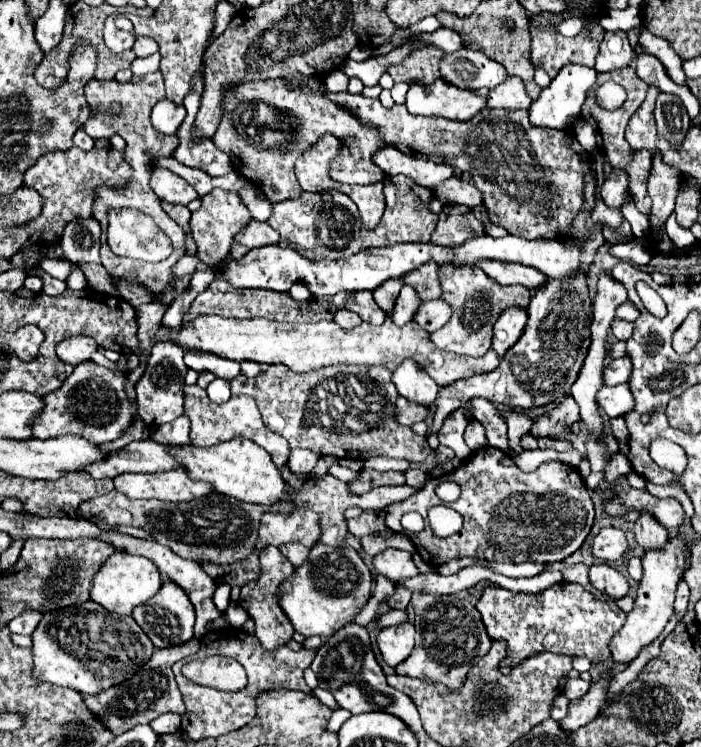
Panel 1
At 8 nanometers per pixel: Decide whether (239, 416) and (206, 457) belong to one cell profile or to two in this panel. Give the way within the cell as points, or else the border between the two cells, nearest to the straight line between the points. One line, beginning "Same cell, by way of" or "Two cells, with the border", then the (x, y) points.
Two cells, with the border (191, 443), (197, 447), (210, 447), (220, 442), (231, 440), (236, 436), (241, 436), (242, 438), (252, 440), (260, 448), (264, 448), (274, 461)

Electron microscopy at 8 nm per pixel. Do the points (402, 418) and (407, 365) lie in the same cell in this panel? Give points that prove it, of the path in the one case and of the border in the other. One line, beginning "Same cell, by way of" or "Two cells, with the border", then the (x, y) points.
Two cells, with the border (399, 395), (403, 396), (406, 400), (409, 400), (410, 402), (414, 402), (414, 404), (419, 404), (420, 406), (430, 409)

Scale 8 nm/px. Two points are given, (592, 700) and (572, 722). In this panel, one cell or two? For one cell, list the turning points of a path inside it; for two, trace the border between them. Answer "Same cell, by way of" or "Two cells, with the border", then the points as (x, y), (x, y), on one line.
Same cell, by way of (583, 710)

